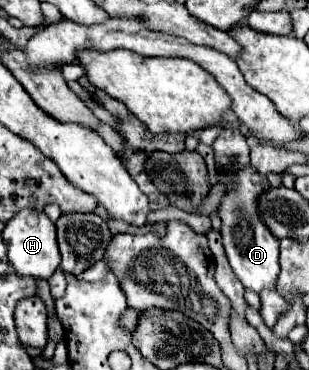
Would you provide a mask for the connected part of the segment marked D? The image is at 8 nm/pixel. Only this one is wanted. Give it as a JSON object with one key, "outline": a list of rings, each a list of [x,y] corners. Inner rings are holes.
{"outline":[[[246,165],[244,169],[238,171],[222,171],[218,173],[218,181],[226,185],[226,195],[218,205],[218,215],[222,219],[220,225],[220,235],[222,243],[230,261],[230,267],[234,269],[236,277],[242,281],[244,287],[252,291],[262,291],[264,287],[274,285],[278,279],[278,239],[270,235],[270,229],[262,219],[258,219],[258,195],[266,191],[264,177],[256,171],[256,167]]]}

